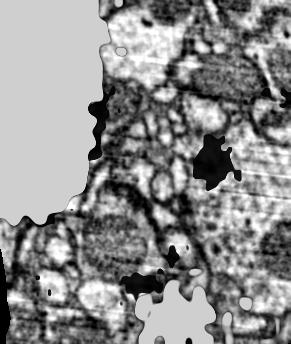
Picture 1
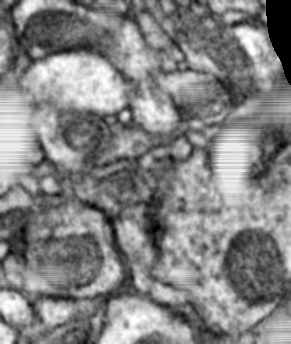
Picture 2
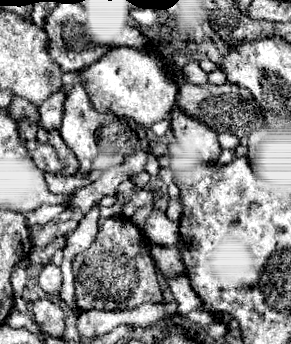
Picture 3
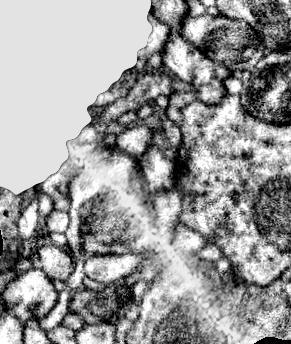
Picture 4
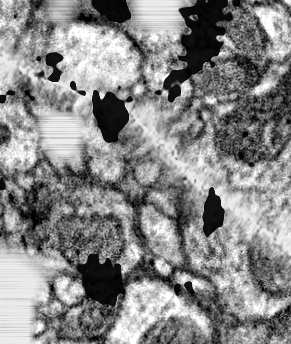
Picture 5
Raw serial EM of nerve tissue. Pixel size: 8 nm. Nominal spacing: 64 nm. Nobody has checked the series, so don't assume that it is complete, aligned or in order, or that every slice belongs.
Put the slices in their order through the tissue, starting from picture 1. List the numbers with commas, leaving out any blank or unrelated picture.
1, 3, 4, 2, 5

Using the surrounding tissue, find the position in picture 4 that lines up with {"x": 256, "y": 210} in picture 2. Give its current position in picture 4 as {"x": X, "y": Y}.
{"x": 287, "y": 155}

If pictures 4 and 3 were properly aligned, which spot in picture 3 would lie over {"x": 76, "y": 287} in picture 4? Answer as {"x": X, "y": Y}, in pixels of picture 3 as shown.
{"x": 68, "y": 341}

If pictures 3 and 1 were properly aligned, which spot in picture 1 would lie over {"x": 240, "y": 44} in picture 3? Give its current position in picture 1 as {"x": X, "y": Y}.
{"x": 244, "y": 11}

